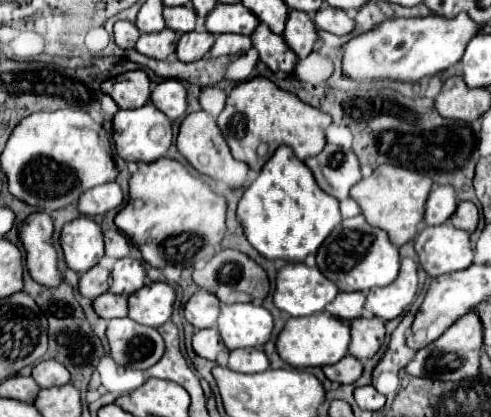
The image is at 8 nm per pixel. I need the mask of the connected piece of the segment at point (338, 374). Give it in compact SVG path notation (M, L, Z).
M345 355L341 361L323 367L323 373L327 375L327 379L337 383L355 383L361 377L361 371L363 371L361 361L351 355Z

